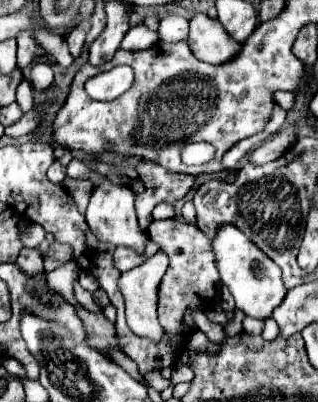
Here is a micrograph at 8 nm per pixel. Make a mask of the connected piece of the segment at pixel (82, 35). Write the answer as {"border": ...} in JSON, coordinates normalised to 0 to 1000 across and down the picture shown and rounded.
{"border":[[[286,42],[239,65],[236,72],[214,85],[208,102],[217,127],[233,147],[242,147],[252,139],[267,109],[274,80],[283,75],[283,70]]]}

